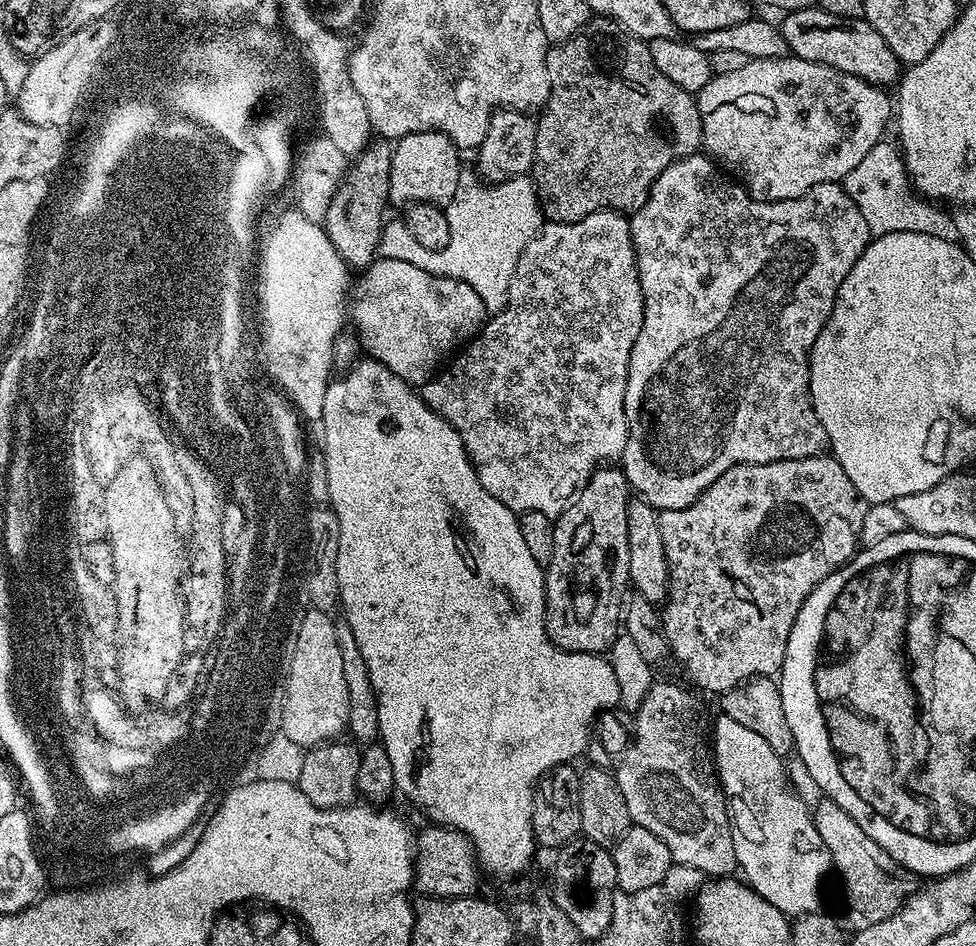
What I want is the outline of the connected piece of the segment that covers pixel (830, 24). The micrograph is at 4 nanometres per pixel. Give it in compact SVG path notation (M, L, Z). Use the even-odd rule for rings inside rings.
M818 6L789 11L779 30L784 35L784 47L799 60L809 60L830 66L839 72L862 78L871 84L895 85L902 75L902 65L894 50L886 44L886 38L878 34L864 21L834 18Z

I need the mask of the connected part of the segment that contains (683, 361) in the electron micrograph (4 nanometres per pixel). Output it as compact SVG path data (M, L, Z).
M697 154L674 161L666 166L666 170L662 170L662 174L658 174L642 210L631 213L630 223L644 299L644 321L638 342L634 342L634 350L630 350L626 378L624 409L628 437L622 467L629 489L657 510L682 510L694 503L719 476L726 474L726 470L736 464L765 464L821 455L829 447L828 435L822 422L818 422L818 414L812 405L808 359L822 326L826 326L830 318L838 286L846 282L846 274L850 274L854 262L862 258L870 239L861 211L843 186L839 183L819 184L798 198L778 202L756 200L743 184L725 175L707 155Z

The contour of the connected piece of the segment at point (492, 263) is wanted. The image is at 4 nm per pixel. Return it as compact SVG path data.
M461 171L458 190L444 208L446 222L450 222L450 242L446 242L442 250L427 251L426 246L421 245L410 235L410 230L407 230L403 219L396 218L385 221L384 228L380 232L377 253L381 259L410 262L435 276L449 276L474 286L474 290L478 290L478 298L482 298L485 309L495 314L507 306L510 282L516 273L518 258L522 258L522 250L526 250L528 243L535 238L545 223L545 218L540 211L540 199L536 197L536 185L527 175L516 176L513 180L481 182L477 173L472 172Z

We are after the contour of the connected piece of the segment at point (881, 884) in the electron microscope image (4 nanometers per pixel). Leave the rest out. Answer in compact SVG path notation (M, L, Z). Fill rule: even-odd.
M820 798L814 804L812 821L816 823L818 834L822 834L822 842L832 859L835 875L840 875L844 883L844 900L853 918L860 920L861 925L877 924L890 918L890 914L904 905L905 898L918 890L913 873L889 852L882 850L882 846L878 846L878 842L874 842L874 838L870 838L870 834L866 834L866 830L862 830L862 826L858 826L858 822L854 822L854 818L838 806L838 802Z

